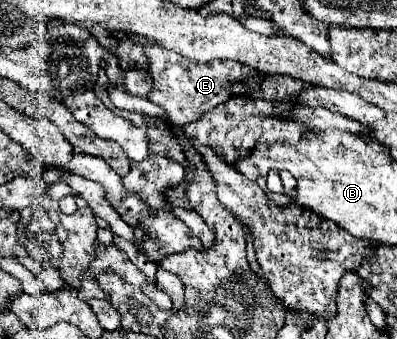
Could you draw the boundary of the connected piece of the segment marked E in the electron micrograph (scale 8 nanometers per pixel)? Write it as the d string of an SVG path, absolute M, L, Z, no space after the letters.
M147 44L145 56L149 56L149 68L155 80L153 90L149 92L149 100L163 106L171 122L177 126L199 120L205 112L209 112L209 108L215 108L233 96L240 96L240 92L259 90L265 79L263 72L235 60L211 60L207 64L195 64L173 50L161 48L159 44Z

